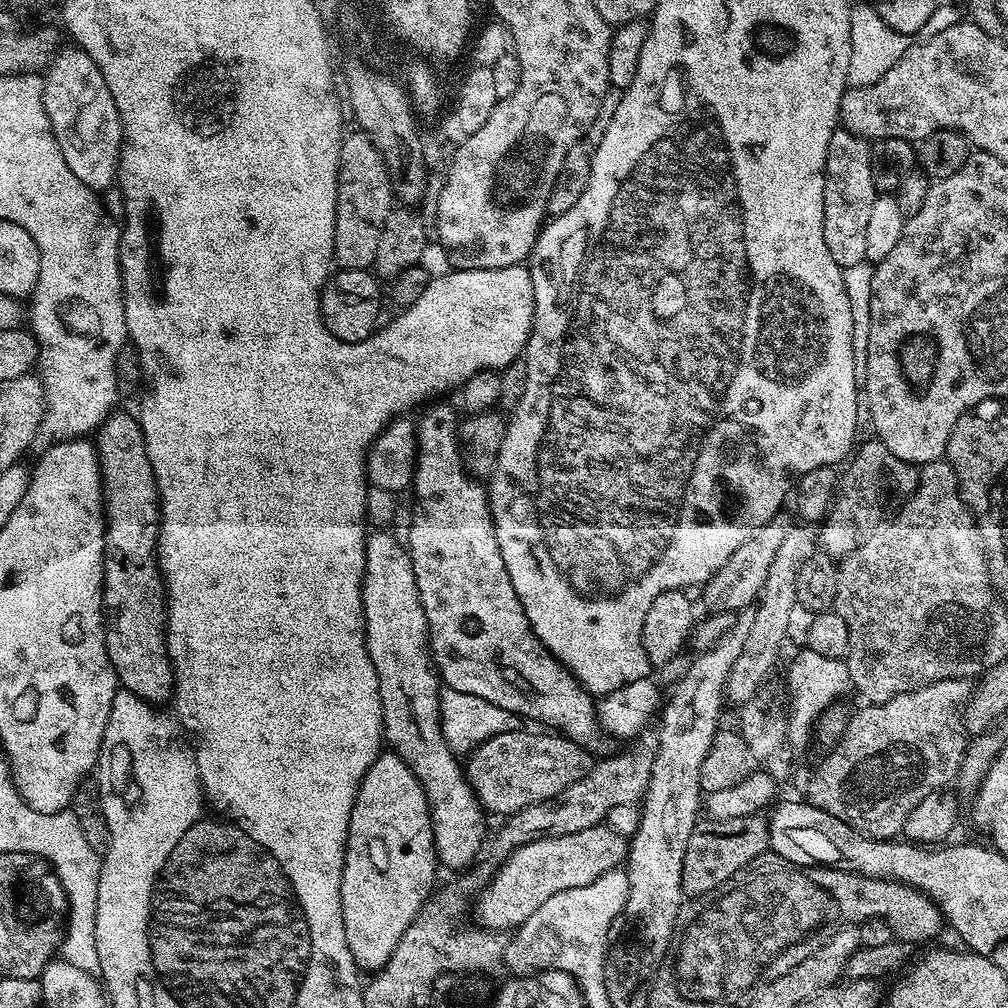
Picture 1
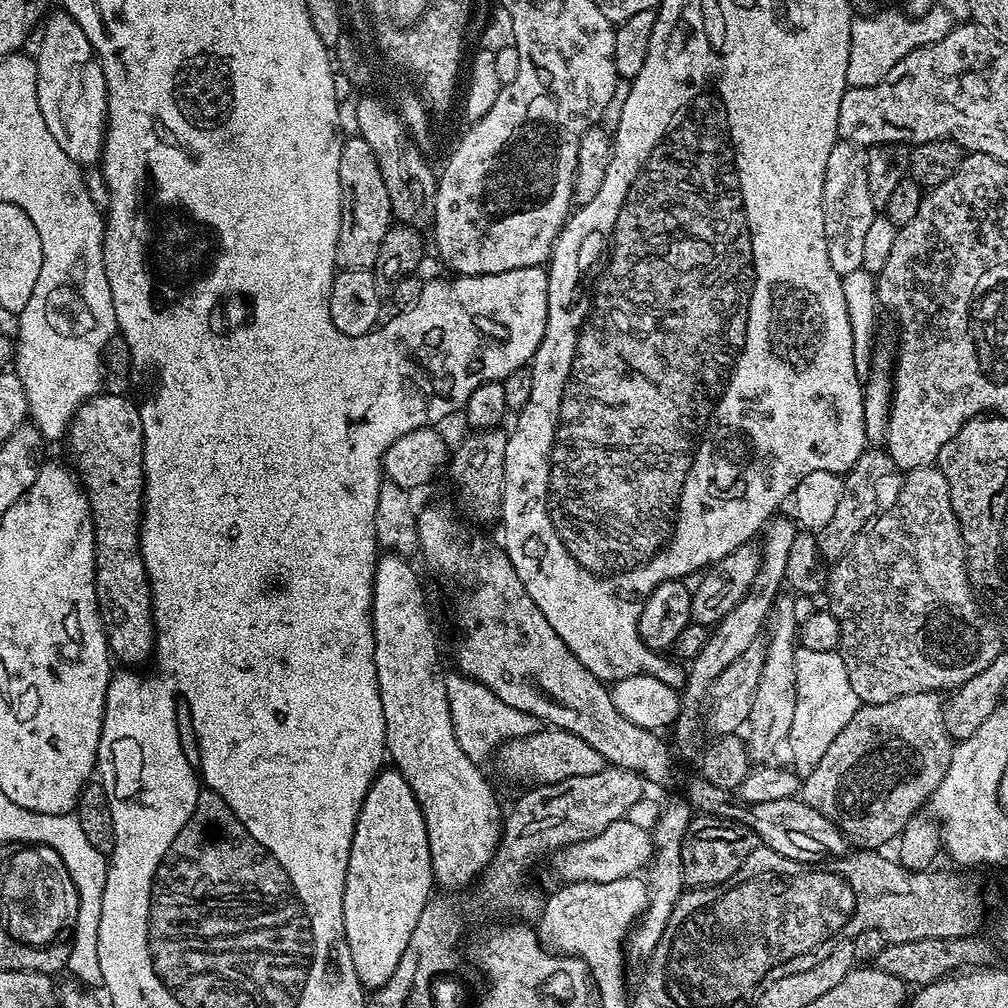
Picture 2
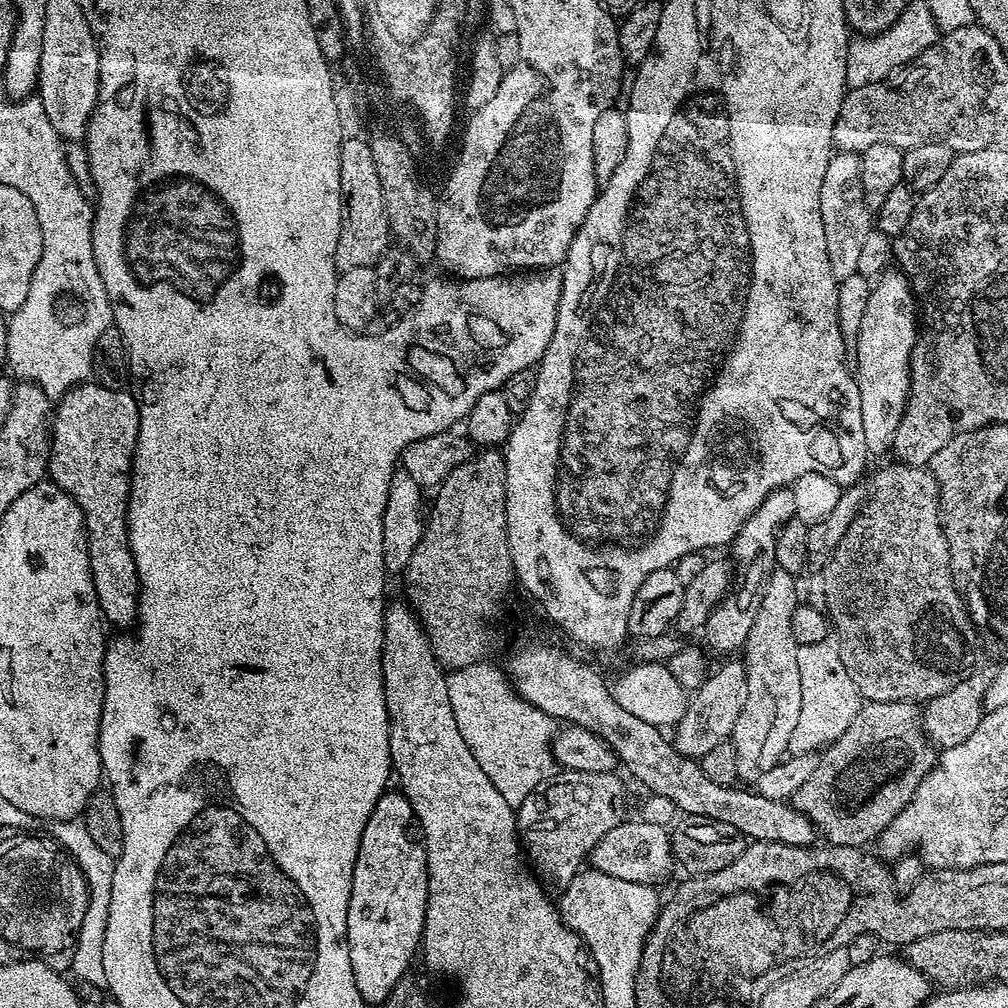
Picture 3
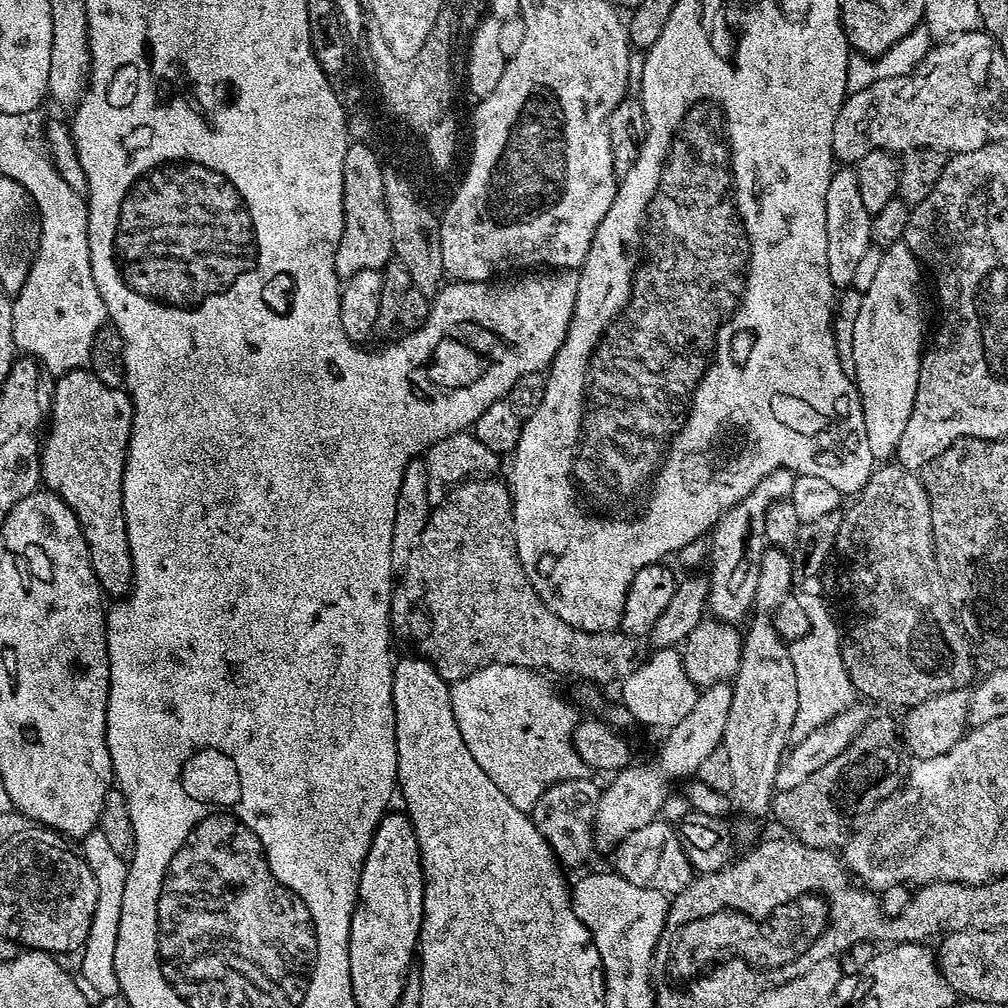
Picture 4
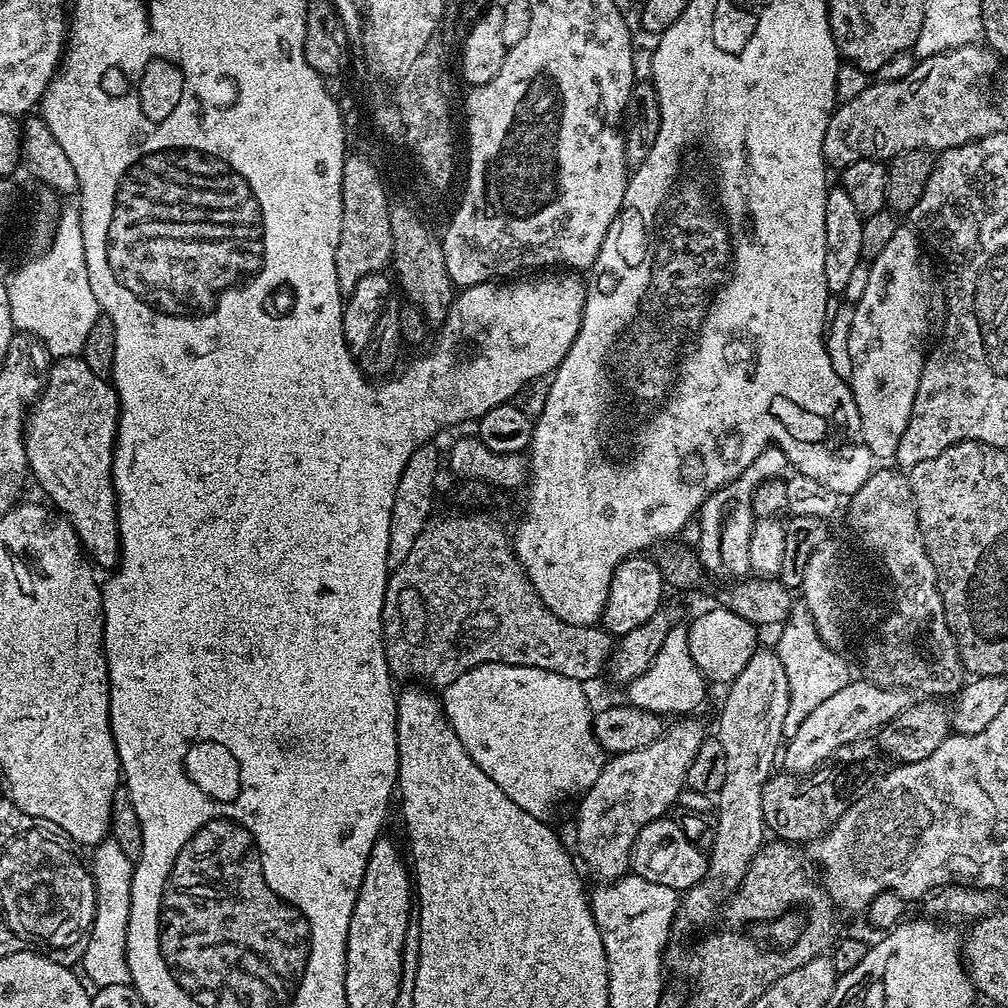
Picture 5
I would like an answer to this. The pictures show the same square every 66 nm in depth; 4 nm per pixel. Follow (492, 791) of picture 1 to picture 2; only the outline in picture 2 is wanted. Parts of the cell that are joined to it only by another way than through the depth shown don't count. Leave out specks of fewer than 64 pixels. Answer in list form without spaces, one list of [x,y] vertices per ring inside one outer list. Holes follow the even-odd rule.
[[[551,726],[537,730],[519,740],[510,740],[499,749],[500,768],[508,776],[525,776],[537,785],[557,784],[566,778],[586,778],[586,774],[598,774],[606,767],[602,754],[590,746],[578,734],[570,734]]]

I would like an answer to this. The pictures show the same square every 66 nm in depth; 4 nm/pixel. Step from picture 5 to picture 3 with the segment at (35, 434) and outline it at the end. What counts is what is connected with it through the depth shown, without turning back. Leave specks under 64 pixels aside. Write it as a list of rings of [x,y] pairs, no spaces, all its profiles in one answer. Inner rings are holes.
[[[95,382],[75,384],[61,396],[54,410],[52,422],[52,451],[48,453],[48,471],[52,483],[57,484],[78,506],[88,529],[88,557],[94,590],[98,594],[101,617],[109,625],[117,624],[120,630],[135,625],[140,610],[140,579],[134,566],[128,537],[128,495],[132,492],[132,455],[138,442],[140,405],[131,391],[106,390]]]

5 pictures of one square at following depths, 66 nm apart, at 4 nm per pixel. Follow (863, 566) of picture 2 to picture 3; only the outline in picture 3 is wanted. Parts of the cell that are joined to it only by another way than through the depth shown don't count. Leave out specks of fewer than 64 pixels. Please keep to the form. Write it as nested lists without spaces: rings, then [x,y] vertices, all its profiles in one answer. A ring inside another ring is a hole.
[[[891,462],[891,463],[892,463],[892,464],[888,464],[888,465],[886,465],[886,466],[885,466],[885,468],[880,468],[880,469],[878,469],[878,470],[877,470],[877,472],[876,472],[876,477],[874,477],[874,478],[873,478],[873,480],[872,480],[872,488],[871,488],[871,484],[870,484],[870,491],[869,491],[869,492],[868,492],[868,493],[867,493],[867,496],[866,496],[866,503],[865,503],[865,505],[864,505],[864,507],[863,507],[863,508],[861,508],[861,509],[860,509],[860,512],[859,512],[859,514],[857,514],[857,516],[856,516],[856,517],[855,517],[855,518],[854,518],[854,522],[850,522],[850,530],[846,530],[846,534],[842,534],[842,542],[838,542],[838,550],[834,550],[834,554],[833,554],[833,555],[832,555],[832,556],[831,556],[831,557],[830,557],[830,559],[829,559],[829,560],[828,560],[828,563],[827,563],[827,564],[825,564],[825,565],[824,565],[824,567],[823,567],[823,569],[822,569],[822,575],[824,575],[824,600],[825,600],[825,602],[826,602],[826,603],[828,603],[828,608],[827,608],[827,607],[826,607],[826,612],[827,612],[827,615],[828,615],[828,616],[829,616],[829,617],[830,617],[830,624],[831,624],[831,627],[832,627],[832,628],[833,628],[833,629],[834,629],[834,643],[835,643],[835,644],[836,644],[836,645],[837,645],[837,646],[838,646],[838,654],[839,654],[839,655],[840,655],[840,657],[841,657],[841,658],[842,658],[842,666],[846,666],[846,674],[850,674],[850,682],[854,682],[854,686],[855,686],[855,687],[856,687],[856,688],[857,688],[857,690],[858,690],[858,691],[859,691],[859,692],[860,692],[860,695],[861,695],[861,697],[863,697],[863,699],[864,699],[864,700],[865,700],[865,701],[868,701],[868,702],[927,702],[927,701],[930,701],[930,700],[932,700],[932,699],[934,699],[934,697],[935,697],[935,696],[937,696],[937,695],[938,695],[938,694],[946,694],[946,693],[947,693],[947,692],[948,692],[948,691],[949,691],[949,690],[951,690],[951,689],[952,689],[952,688],[953,688],[953,687],[954,687],[954,686],[958,686],[958,682],[962,682],[962,681],[963,681],[963,680],[965,680],[965,678],[966,678],[966,677],[968,677],[968,675],[969,675],[969,674],[971,674],[971,673],[972,673],[972,672],[974,672],[974,671],[976,671],[976,669],[977,669],[977,667],[978,667],[978,661],[976,661],[976,651],[978,651],[978,650],[979,650],[979,648],[980,648],[980,640],[979,640],[979,638],[980,638],[980,639],[981,639],[981,637],[980,637],[980,636],[979,636],[979,635],[978,635],[978,632],[977,632],[977,629],[976,629],[976,628],[975,628],[975,627],[974,627],[974,625],[973,625],[973,623],[972,623],[972,619],[970,619],[970,617],[969,617],[969,616],[968,616],[968,608],[967,608],[967,606],[965,606],[965,604],[964,604],[964,600],[963,600],[963,598],[962,598],[962,597],[960,597],[960,592],[959,592],[959,591],[958,591],[958,589],[956,589],[956,583],[955,583],[955,582],[954,582],[954,578],[953,578],[953,577],[952,577],[952,571],[951,571],[951,570],[950,570],[950,550],[949,550],[949,549],[948,549],[948,543],[947,543],[947,542],[946,542],[946,534],[945,534],[945,533],[944,533],[944,522],[943,522],[943,520],[941,520],[941,518],[940,518],[940,488],[939,488],[939,487],[938,487],[938,486],[937,486],[937,484],[936,484],[936,479],[935,479],[935,478],[934,478],[934,477],[933,477],[933,476],[932,476],[932,473],[931,473],[931,471],[929,471],[929,469],[928,469],[928,468],[927,468],[927,467],[924,467],[924,466],[917,466],[917,465],[914,465],[914,464],[901,464],[901,463],[899,463],[899,462]]]

